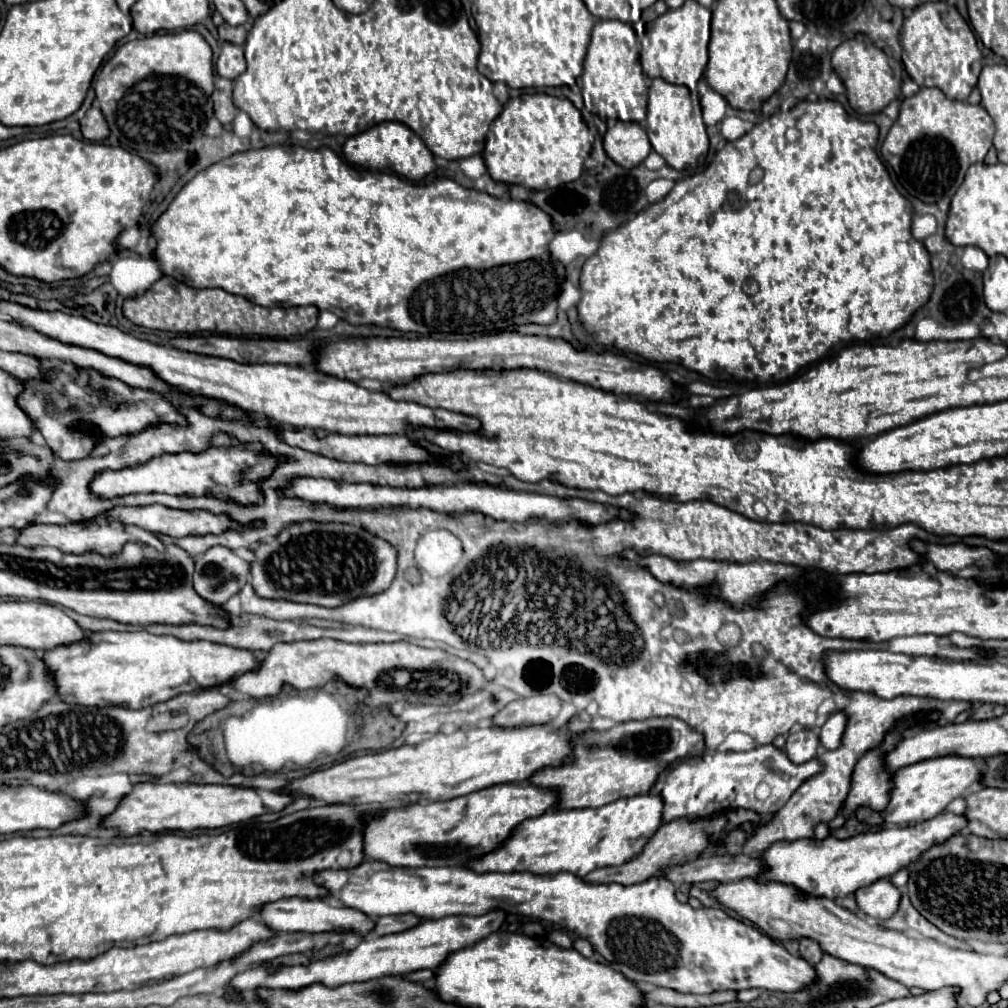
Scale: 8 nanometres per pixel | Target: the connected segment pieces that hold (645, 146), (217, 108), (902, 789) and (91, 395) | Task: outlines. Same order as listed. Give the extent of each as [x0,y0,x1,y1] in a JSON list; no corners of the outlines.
[[603,121,651,169],[211,77,237,125],[857,755,985,825],[19,369,183,461]]

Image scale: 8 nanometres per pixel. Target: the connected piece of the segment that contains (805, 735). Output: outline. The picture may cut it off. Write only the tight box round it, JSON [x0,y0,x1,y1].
[787,729,819,763]

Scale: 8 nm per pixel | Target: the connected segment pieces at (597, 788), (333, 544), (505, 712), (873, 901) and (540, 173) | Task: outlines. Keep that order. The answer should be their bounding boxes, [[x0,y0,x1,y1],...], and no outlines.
[[529,717,705,807],[251,523,397,607],[493,695,563,727],[855,879,899,919],[483,93,593,191]]

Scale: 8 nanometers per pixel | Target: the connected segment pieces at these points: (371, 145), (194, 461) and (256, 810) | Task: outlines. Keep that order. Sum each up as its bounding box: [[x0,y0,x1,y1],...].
[[343,121,435,181],[91,447,277,505],[105,783,295,835]]

